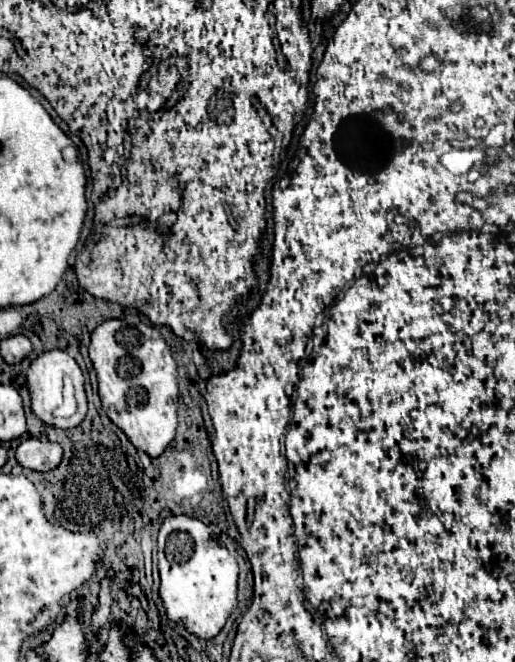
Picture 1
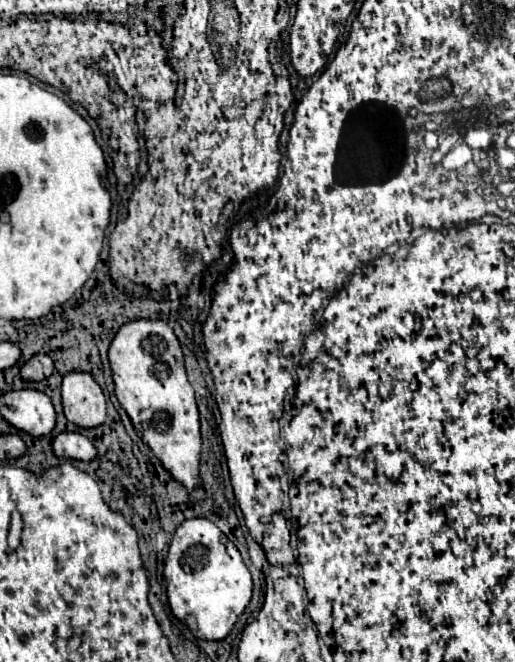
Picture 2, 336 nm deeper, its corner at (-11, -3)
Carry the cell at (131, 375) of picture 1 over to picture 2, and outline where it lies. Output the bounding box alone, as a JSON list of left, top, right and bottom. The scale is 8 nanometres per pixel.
[108,320,202,488]

